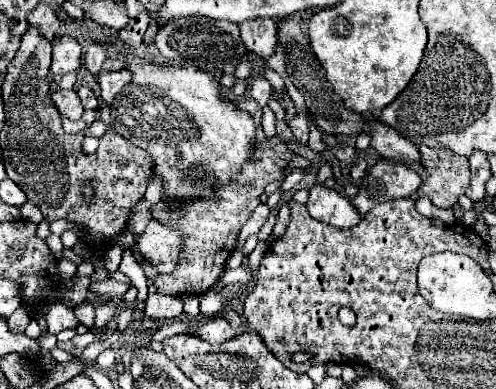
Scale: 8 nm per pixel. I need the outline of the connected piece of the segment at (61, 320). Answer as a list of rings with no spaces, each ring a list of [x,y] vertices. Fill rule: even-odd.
[[[54,304],[46,314],[46,322],[48,322],[50,334],[58,334],[64,328],[76,328],[78,326],[74,312],[70,308],[66,308],[64,304]]]

